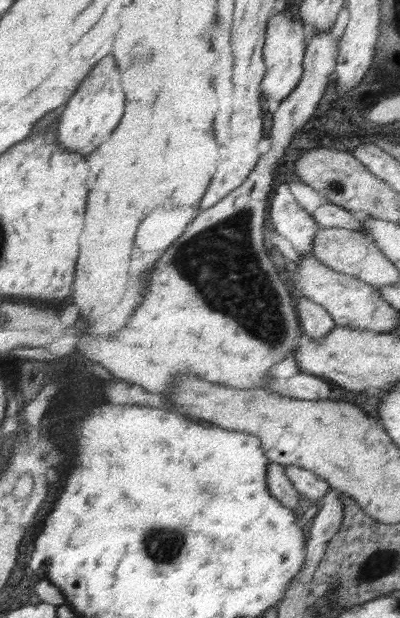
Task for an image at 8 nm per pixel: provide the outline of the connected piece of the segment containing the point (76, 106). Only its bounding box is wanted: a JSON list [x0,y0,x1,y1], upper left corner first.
[57,55,125,157]

